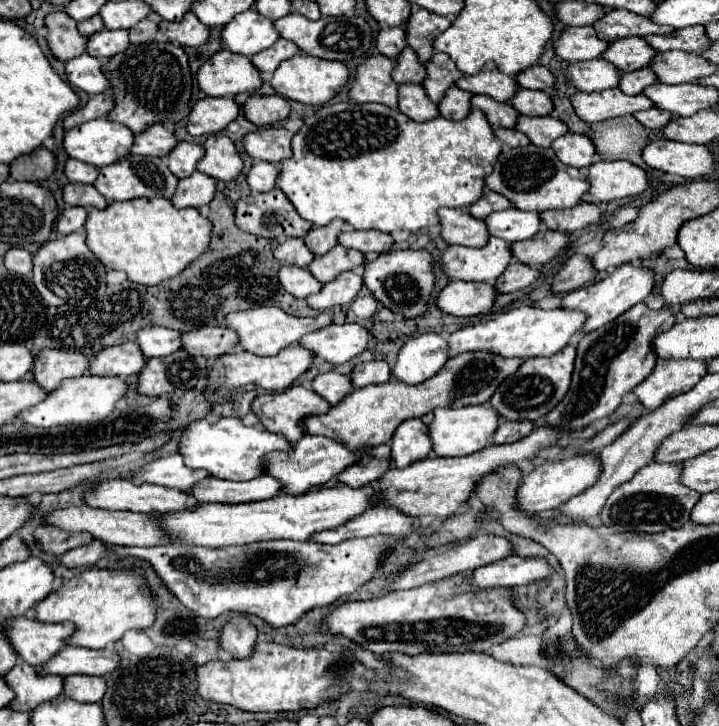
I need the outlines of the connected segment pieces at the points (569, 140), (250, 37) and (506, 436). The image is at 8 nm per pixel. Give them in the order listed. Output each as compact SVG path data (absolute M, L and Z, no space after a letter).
M570 131L562 137L558 137L556 141L552 141L552 149L564 165L578 167L578 169L592 165L592 161L596 159L592 141L586 135L578 135L578 133L570 133Z
M248 9L244 13L238 13L238 17L224 25L220 37L222 49L252 57L274 45L278 33L270 19L256 13L256 9Z
M504 421L494 435L494 443L514 443L526 437L532 429L534 425L530 421Z

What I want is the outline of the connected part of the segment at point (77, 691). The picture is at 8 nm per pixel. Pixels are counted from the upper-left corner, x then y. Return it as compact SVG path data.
M70 675L64 693L82 703L98 703L106 695L106 679L94 675Z

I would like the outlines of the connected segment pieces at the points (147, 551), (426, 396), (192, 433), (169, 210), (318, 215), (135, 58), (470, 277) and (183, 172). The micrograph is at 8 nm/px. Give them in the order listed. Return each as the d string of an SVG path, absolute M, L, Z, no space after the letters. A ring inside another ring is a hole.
M394 535L348 539L336 545L316 541L260 541L234 547L134 547L118 549L118 555L134 555L152 563L160 579L190 611L216 619L224 611L256 615L272 627L296 623L316 607L328 607L340 597L358 591L378 569L378 553Z
M472 351L472 353L458 353L452 357L430 381L422 385L404 385L398 379L392 379L382 385L368 385L362 389L354 389L346 401L340 401L324 415L308 417L304 421L306 431L312 435L324 435L344 443L352 451L360 451L366 445L378 447L382 443L390 443L398 425L412 417L422 417L436 407L464 407L464 405L480 405L488 403L490 397L496 393L498 385L514 375L522 359L516 357L498 357L486 351Z
M222 417L216 423L194 421L182 433L178 453L184 455L186 465L192 469L206 469L212 477L232 479L232 481L248 481L266 473L266 455L282 451L290 453L292 445L278 433L270 433L262 427L246 427L236 417Z
M130 199L122 203L110 203L106 209L90 209L84 229L86 245L108 269L124 271L130 281L142 285L156 285L164 279L176 277L206 249L210 241L210 221L192 207L172 207L168 199Z
M350 101L348 103L328 103L328 105L322 105L320 109L316 109L316 113L312 117L306 117L302 129L294 135L292 157L284 159L280 163L280 175L278 175L276 187L286 193L290 203L296 207L298 215L302 219L310 221L312 225L328 225L332 219L342 219L342 221L350 223L354 229L360 229L360 231L376 229L376 231L382 231L382 233L390 233L390 231L396 231L396 229L406 229L406 231L414 233L414 231L438 225L436 211L440 207L468 207L476 199L480 199L482 187L484 187L484 177L492 173L494 161L498 159L498 151L502 151L502 143L494 137L492 127L488 125L488 121L486 121L486 117L480 109L470 109L470 113L462 121L450 121L450 119L444 119L444 117L436 117L436 119L430 119L430 121L424 121L424 123L416 123L416 121L408 119L404 113L390 109L386 105L380 105L380 103L364 103L364 105L350 103Z
M164 41L128 45L126 51L110 57L102 65L102 73L110 81L114 97L114 109L108 113L108 119L126 125L134 135L154 123L182 121L190 113L192 73L182 47Z
M490 237L480 249L470 249L462 245L450 245L442 253L442 271L450 281L490 281L506 269L512 253L508 243Z
M180 141L176 143L176 147L168 153L166 163L168 169L178 177L188 177L190 173L194 173L196 163L204 157L204 149L196 143L188 143L188 141Z

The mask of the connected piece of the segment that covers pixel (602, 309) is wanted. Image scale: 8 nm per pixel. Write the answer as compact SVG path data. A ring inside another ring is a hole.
M630 263L620 265L620 267L614 269L614 273L610 273L602 281L592 283L588 287L582 287L578 291L572 291L572 293L564 295L562 297L562 307L570 307L570 309L578 309L578 311L588 313L586 325L582 329L582 333L588 333L592 329L598 329L598 327L610 323L610 321L614 321L614 317L622 315L624 311L628 311L636 303L644 301L654 289L654 275L656 275L654 269L644 267L644 265L640 265L640 267L634 267Z

